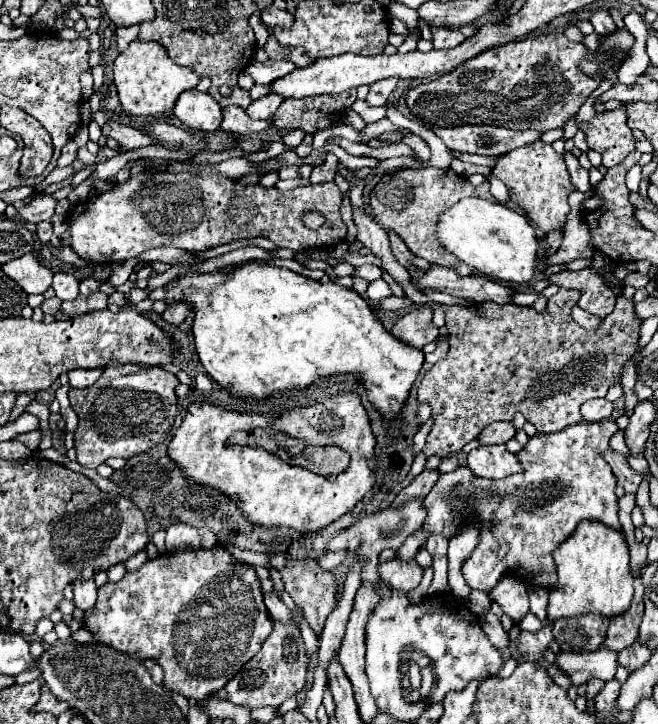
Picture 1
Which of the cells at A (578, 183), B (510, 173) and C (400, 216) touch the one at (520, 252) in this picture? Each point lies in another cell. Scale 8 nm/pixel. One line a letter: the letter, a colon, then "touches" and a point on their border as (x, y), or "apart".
A: apart
B: touches (532, 223)
C: touches (436, 228)

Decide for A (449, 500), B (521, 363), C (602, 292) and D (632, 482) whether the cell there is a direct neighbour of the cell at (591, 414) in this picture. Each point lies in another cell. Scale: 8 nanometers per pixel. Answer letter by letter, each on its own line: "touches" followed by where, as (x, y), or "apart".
A: touches (596, 421)
B: touches (584, 402)
C: apart
D: apart

